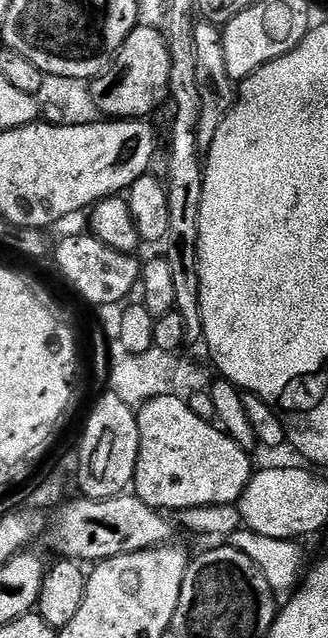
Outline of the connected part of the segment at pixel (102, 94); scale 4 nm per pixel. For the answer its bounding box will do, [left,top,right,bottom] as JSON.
[90,24,171,120]

